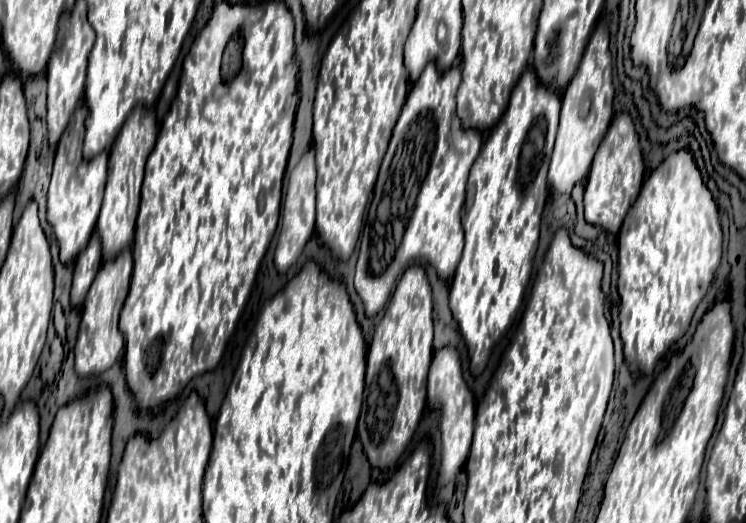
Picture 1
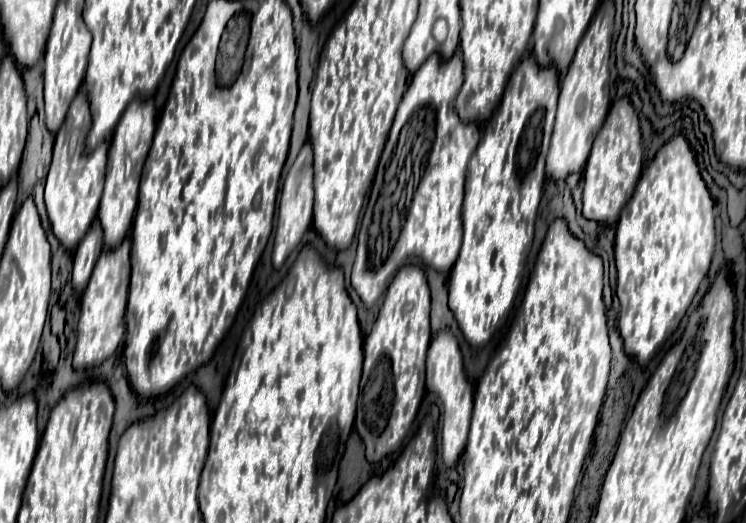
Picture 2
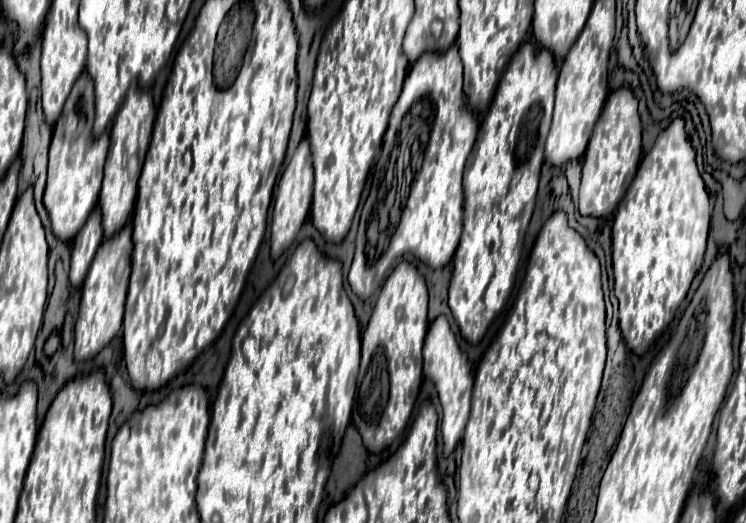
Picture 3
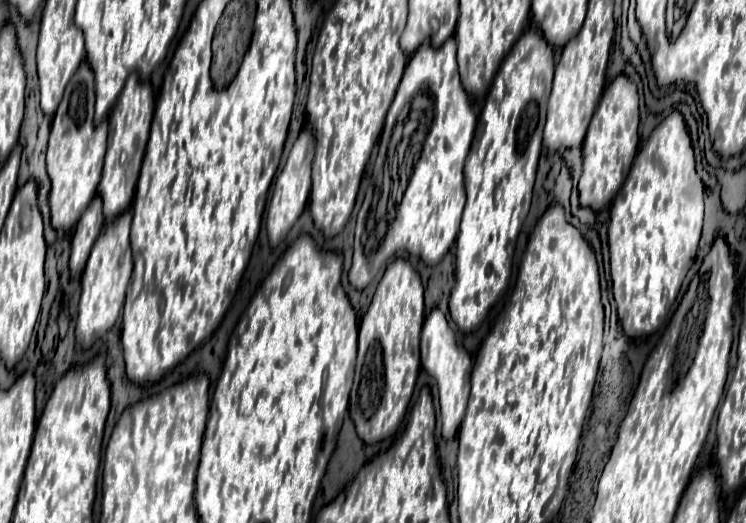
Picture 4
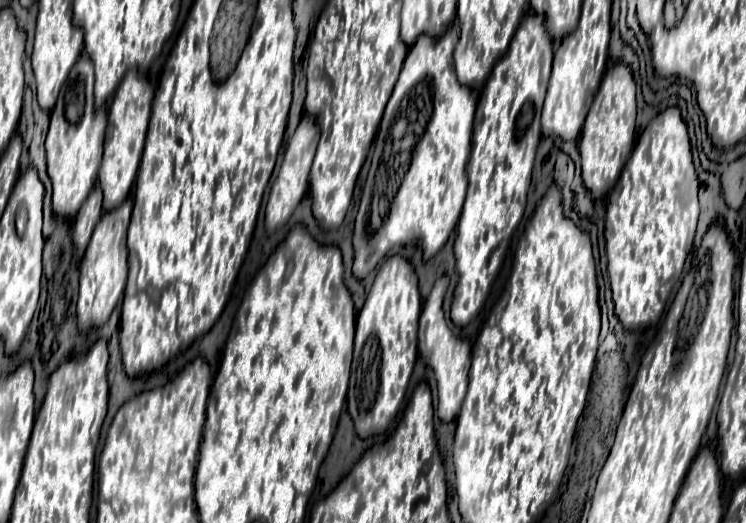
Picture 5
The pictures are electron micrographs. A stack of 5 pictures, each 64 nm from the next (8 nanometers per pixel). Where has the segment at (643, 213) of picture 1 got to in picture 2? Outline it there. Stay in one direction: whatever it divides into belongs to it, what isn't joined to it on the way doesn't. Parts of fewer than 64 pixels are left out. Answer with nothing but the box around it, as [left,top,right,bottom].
[616,136,716,368]

